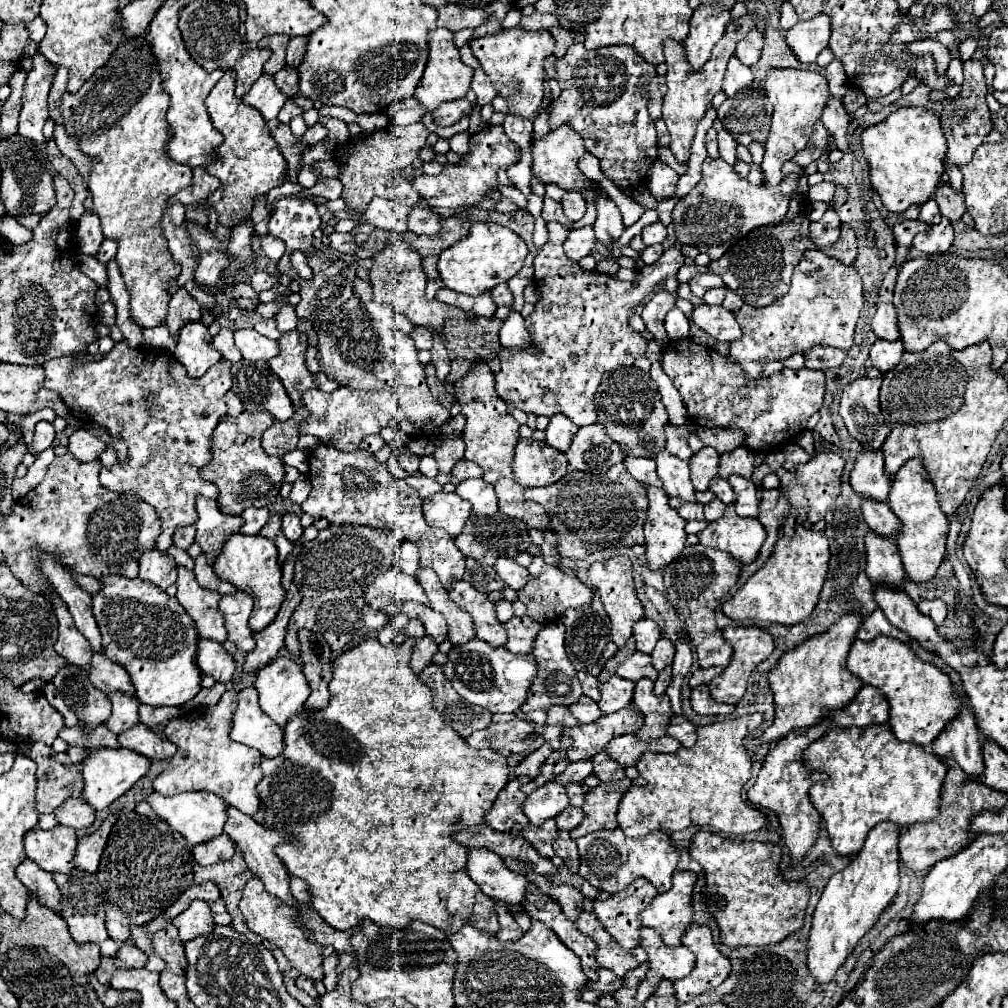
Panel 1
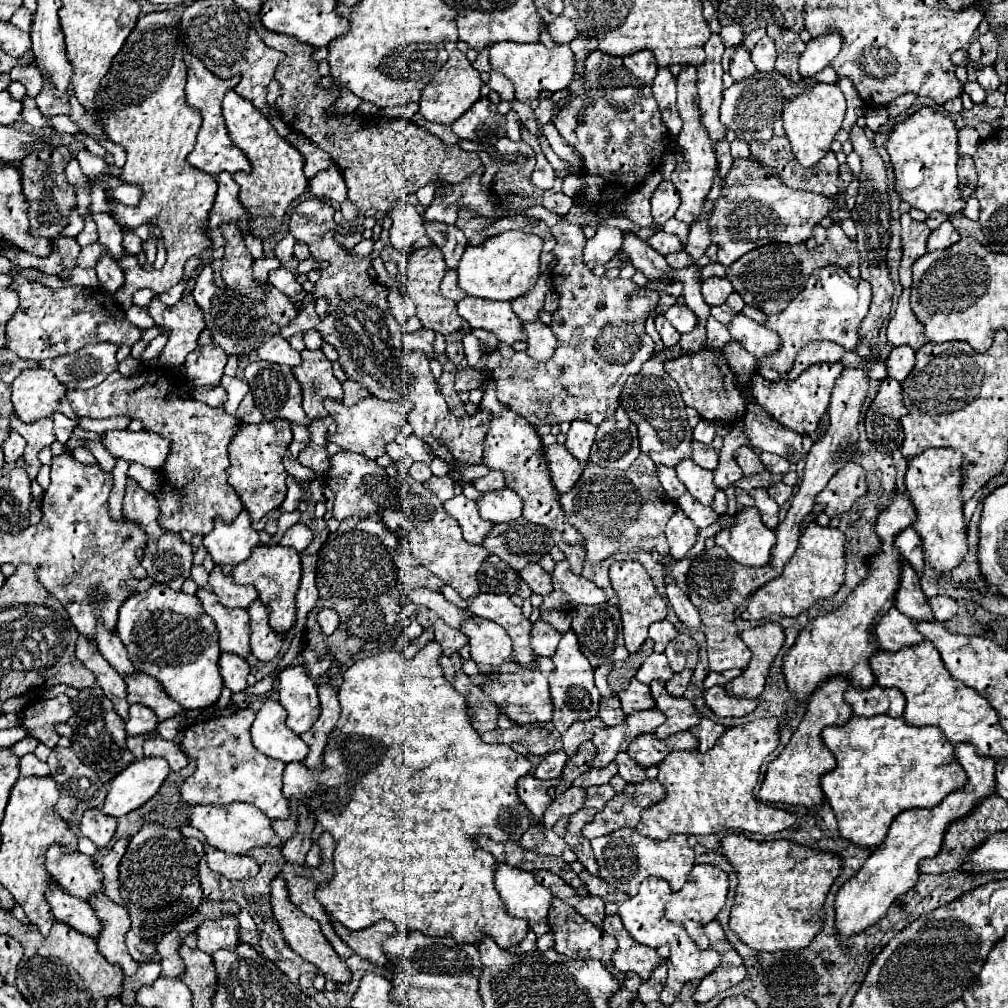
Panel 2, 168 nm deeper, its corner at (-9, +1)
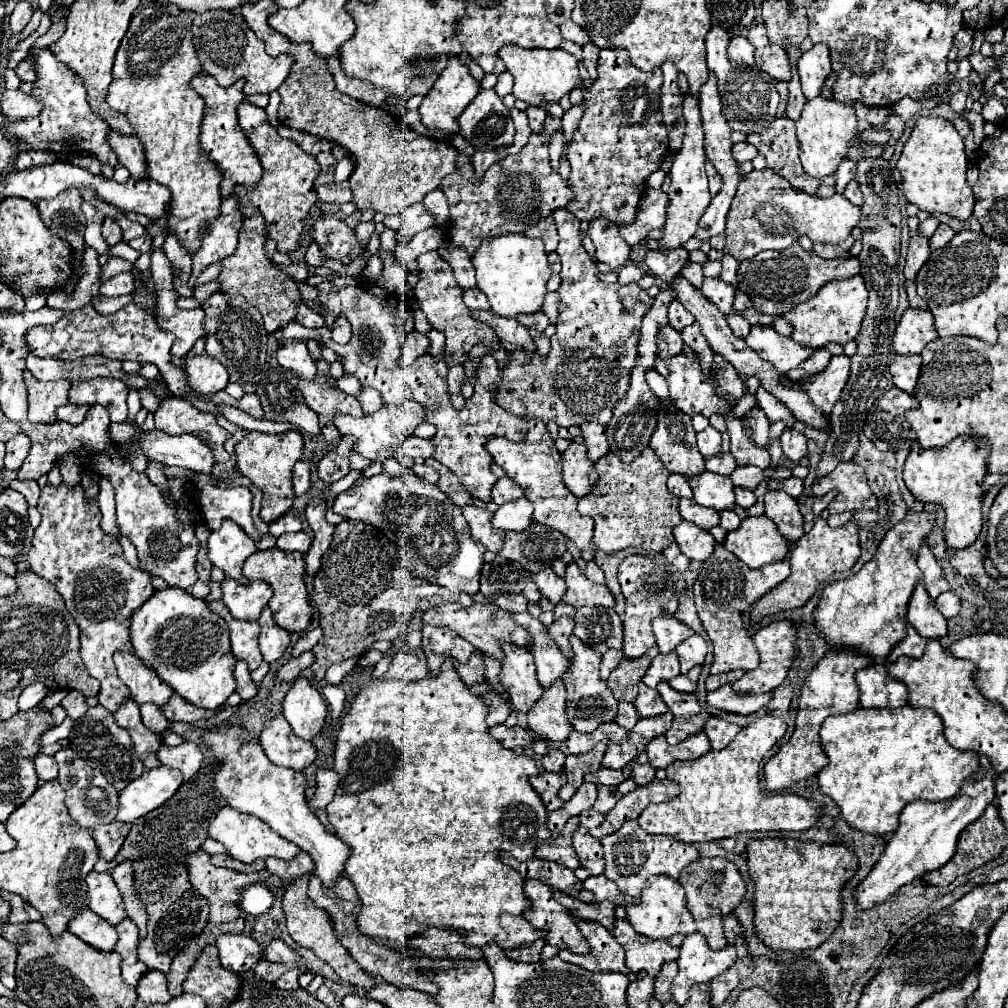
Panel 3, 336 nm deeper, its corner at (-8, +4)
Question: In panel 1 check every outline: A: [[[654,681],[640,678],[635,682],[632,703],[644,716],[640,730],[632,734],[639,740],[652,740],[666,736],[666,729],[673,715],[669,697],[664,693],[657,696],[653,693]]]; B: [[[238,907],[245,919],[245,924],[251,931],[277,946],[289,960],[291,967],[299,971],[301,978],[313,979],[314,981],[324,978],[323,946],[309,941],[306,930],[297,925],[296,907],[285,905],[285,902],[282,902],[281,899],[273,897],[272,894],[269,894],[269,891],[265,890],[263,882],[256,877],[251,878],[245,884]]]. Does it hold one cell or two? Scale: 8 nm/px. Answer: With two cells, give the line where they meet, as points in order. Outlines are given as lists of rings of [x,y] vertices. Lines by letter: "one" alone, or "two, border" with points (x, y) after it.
A: one
B: one

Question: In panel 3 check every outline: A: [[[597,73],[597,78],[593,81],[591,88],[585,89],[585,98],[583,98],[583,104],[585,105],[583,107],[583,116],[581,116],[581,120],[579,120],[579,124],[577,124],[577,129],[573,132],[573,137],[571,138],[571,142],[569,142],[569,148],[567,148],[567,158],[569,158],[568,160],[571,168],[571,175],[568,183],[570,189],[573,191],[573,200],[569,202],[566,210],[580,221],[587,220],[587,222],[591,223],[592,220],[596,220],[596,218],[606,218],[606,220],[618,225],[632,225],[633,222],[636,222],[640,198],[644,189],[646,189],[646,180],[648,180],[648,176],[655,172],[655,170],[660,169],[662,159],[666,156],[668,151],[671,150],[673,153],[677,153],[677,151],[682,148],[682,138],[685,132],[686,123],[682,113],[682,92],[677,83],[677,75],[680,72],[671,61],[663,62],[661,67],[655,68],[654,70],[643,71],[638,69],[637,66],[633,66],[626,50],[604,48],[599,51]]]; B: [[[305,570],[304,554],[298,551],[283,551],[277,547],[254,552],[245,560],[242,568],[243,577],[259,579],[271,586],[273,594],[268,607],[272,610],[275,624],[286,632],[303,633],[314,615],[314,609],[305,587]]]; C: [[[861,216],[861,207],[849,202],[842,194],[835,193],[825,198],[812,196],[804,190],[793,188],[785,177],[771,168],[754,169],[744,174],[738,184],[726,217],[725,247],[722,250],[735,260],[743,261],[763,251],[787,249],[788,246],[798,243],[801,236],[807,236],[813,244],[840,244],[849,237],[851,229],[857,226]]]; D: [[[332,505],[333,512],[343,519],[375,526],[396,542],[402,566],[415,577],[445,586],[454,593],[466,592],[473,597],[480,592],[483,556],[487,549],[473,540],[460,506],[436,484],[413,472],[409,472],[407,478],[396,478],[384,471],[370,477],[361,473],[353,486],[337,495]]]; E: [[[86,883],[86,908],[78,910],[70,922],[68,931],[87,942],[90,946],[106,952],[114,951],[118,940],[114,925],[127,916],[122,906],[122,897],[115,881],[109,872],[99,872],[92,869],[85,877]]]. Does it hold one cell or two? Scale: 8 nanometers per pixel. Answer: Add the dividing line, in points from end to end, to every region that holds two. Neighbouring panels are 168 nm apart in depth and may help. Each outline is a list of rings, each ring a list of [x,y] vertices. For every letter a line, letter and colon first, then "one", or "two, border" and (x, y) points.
A: two, border (660, 67), (662, 82), (659, 88), (659, 105), (662, 122), (666, 128), (669, 150)
B: one
C: one
D: one
E: two, border (86, 907), (100, 915), (113, 925)

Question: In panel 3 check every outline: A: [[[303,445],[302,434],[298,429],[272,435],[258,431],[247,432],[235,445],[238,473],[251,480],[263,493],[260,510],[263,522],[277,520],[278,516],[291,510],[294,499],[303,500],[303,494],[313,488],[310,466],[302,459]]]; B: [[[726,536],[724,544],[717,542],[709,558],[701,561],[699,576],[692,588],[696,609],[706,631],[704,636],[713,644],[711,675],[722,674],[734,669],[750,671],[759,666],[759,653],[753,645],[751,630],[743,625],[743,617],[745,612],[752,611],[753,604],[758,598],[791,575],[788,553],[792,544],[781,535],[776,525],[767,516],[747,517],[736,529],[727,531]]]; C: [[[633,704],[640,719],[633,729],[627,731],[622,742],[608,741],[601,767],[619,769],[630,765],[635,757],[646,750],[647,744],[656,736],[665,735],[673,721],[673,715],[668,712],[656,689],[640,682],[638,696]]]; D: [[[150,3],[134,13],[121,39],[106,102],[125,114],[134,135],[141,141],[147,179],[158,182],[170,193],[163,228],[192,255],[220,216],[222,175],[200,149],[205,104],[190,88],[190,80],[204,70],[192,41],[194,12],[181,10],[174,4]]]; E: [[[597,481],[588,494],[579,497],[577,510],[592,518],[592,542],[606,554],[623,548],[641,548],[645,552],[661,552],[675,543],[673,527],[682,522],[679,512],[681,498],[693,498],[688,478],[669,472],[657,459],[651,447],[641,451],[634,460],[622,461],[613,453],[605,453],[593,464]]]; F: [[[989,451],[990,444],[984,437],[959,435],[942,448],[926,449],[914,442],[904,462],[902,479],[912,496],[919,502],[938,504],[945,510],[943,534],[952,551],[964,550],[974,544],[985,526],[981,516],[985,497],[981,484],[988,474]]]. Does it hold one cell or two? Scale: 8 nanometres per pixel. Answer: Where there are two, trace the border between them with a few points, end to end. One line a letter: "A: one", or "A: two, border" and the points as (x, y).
A: two, border (301, 459), (291, 468), (291, 482), (295, 498)
B: two, border (722, 545), (751, 567), (761, 567), (787, 555)
C: two, border (667, 712), (653, 715), (640, 717)
D: one
E: two, border (669, 472), (666, 479), (666, 487), (680, 498)
F: one

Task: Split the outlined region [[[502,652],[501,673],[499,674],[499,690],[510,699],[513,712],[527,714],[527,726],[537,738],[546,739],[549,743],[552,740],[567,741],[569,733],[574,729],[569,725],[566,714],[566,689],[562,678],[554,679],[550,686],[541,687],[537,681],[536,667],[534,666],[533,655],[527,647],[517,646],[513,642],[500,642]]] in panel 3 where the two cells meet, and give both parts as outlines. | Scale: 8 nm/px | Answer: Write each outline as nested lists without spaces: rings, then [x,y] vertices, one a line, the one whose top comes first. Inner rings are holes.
[[[500,642],[502,652],[499,690],[510,699],[513,712],[527,713],[541,697],[544,687],[537,681],[533,655],[527,647]]]
[[[562,678],[554,679],[550,686],[544,687],[541,697],[526,714],[527,726],[537,738],[549,743],[567,741],[574,729],[566,714],[566,689]]]

